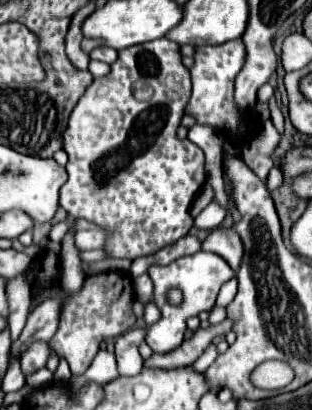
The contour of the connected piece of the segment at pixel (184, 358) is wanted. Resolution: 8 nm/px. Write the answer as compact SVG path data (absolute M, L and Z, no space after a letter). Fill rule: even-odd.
M225 318L221 324L209 326L207 330L197 330L195 336L187 342L183 342L179 348L175 348L169 354L153 354L151 358L151 368L177 368L177 366L191 366L203 350L209 346L209 342L217 336L223 336L231 332L233 320Z

